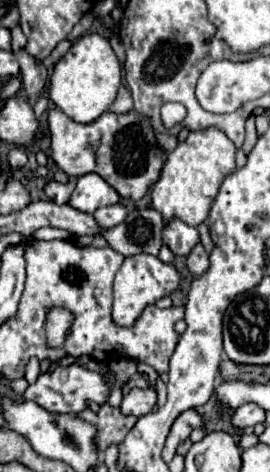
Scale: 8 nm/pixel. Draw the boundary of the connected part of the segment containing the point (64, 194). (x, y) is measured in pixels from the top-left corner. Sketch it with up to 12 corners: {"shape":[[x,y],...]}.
{"shape":[[76,178],[46,180],[44,194],[56,204],[68,204]]}

